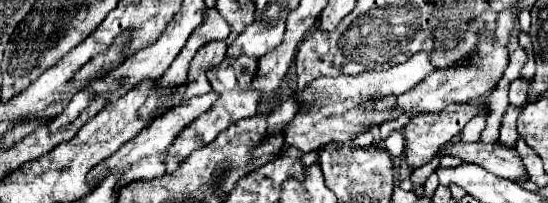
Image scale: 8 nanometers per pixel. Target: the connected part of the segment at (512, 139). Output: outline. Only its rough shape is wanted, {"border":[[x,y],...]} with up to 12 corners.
{"border":[[507,106],[501,118],[503,146],[515,148],[519,107]]}

